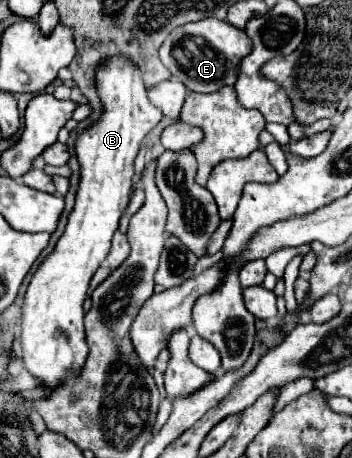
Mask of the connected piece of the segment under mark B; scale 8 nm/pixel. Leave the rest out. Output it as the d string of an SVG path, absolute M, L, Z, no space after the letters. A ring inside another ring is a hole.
M110 56L104 62L100 62L94 68L94 86L98 90L100 102L102 102L102 114L96 124L90 128L78 132L74 150L80 164L80 182L76 190L76 202L68 216L68 224L64 228L64 234L56 242L54 250L42 260L38 270L34 272L24 306L22 306L22 340L20 340L20 358L24 366L42 380L46 388L56 388L64 378L68 370L80 370L80 366L86 360L88 346L84 336L84 300L88 296L88 284L94 272L98 270L100 262L108 256L112 234L118 230L118 220L124 214L132 190L132 178L134 178L134 160L138 156L140 144L144 136L160 122L162 112L148 102L146 86L142 80L142 72L136 66L134 60L126 56Z

